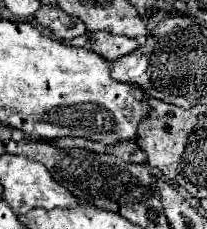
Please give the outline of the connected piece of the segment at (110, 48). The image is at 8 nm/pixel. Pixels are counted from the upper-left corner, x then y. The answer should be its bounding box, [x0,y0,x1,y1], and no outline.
[70,32,138,62]

